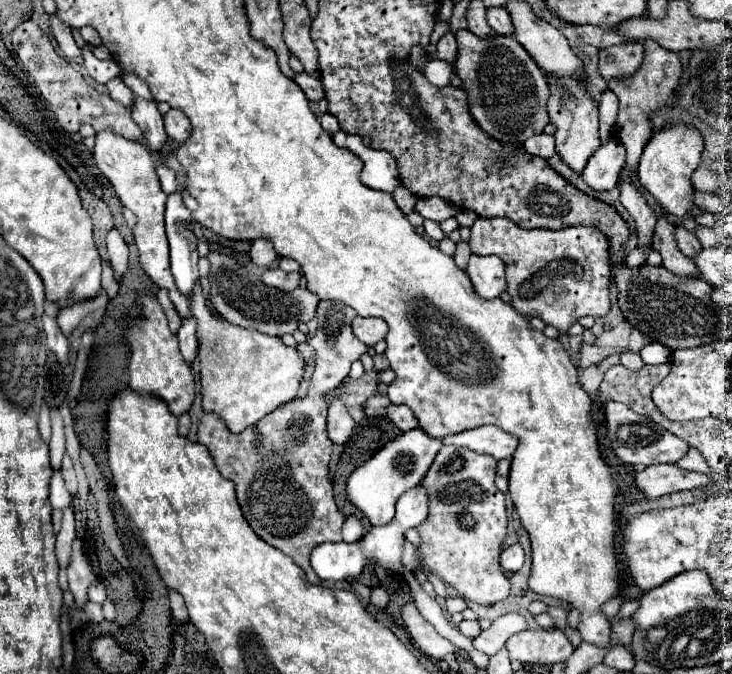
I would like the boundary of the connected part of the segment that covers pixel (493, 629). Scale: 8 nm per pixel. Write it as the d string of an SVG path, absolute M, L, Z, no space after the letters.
M507 613L495 619L489 629L485 629L477 639L473 639L473 645L487 655L497 653L511 635L525 631L527 627L527 619L521 613Z

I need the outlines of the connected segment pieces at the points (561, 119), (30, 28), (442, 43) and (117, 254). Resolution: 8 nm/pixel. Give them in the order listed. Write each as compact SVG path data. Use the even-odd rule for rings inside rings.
M547 77L547 83L549 83L549 89L551 89L549 117L551 117L551 123L557 127L557 131L555 131L555 151L575 173L581 173L585 169L589 157L601 145L597 101L587 93L585 85L577 79Z
M25 21L23 25L19 25L13 33L13 47L19 57L21 69L35 81L43 99L49 103L51 111L57 115L57 121L65 131L77 133L83 123L89 123L97 133L109 129L129 141L145 141L143 131L131 121L131 111L113 101L109 95L103 95L95 87L91 87L85 77L55 51L51 37L37 23Z
M447 33L447 35L443 35L439 39L437 49L433 53L433 59L441 59L441 61L445 61L449 65L455 63L455 59L457 59L457 41L455 41L455 37L451 33Z
M113 229L107 235L107 251L109 251L109 259L111 259L111 265L113 265L113 271L117 275L123 275L127 271L129 249L127 249L127 245L125 245L125 241L119 235L117 229Z

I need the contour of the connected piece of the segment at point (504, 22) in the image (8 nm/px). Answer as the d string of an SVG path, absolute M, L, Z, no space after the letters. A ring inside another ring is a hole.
M489 9L487 23L493 27L497 35L513 35L513 23L507 9Z

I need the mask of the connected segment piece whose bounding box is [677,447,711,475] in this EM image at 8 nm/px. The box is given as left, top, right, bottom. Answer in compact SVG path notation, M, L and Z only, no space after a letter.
M689 447L687 455L677 463L681 469L687 469L687 471L697 471L697 473L705 473L705 475L711 475L711 469L707 469L707 463L703 461L703 455L695 449L695 447Z

